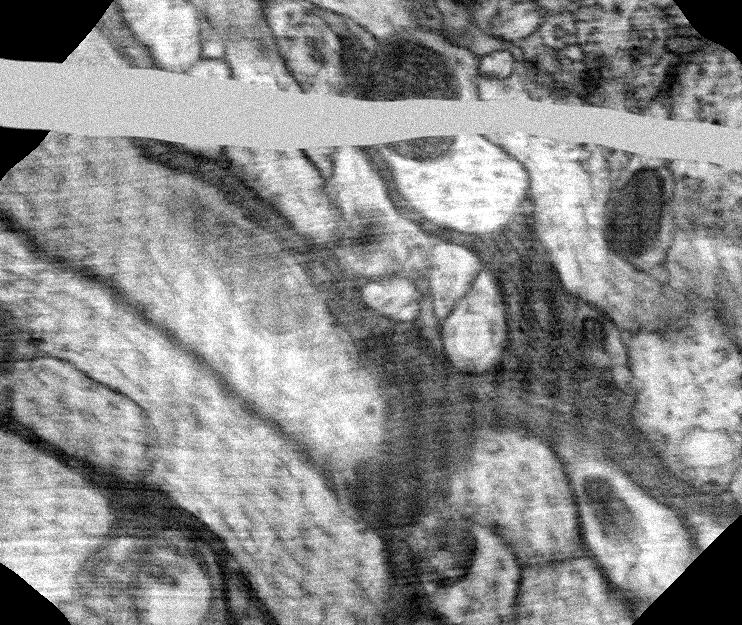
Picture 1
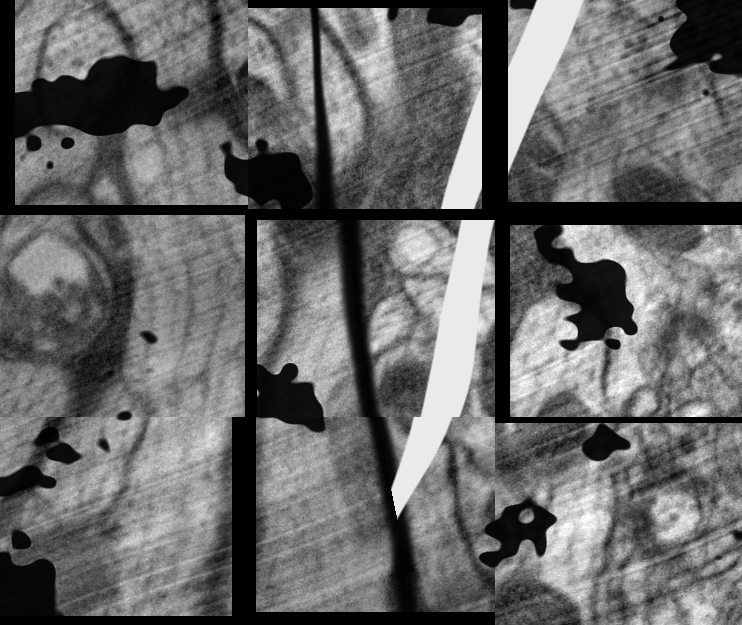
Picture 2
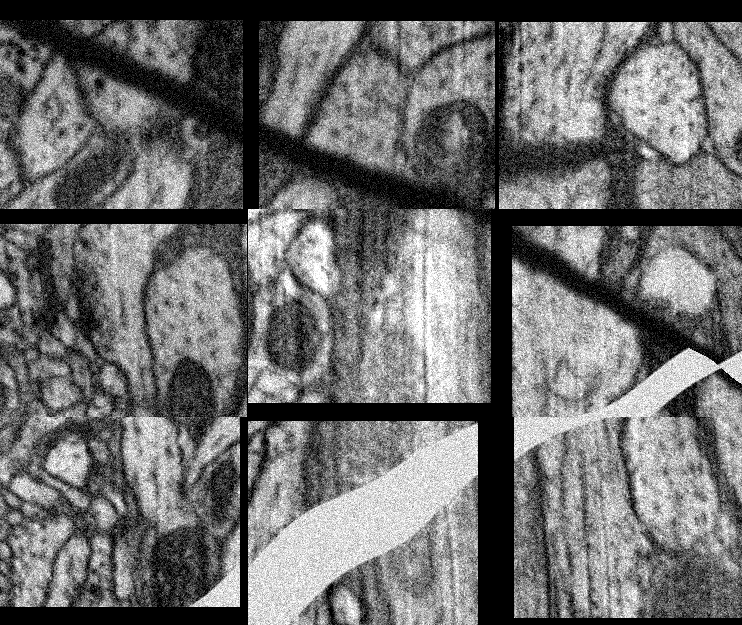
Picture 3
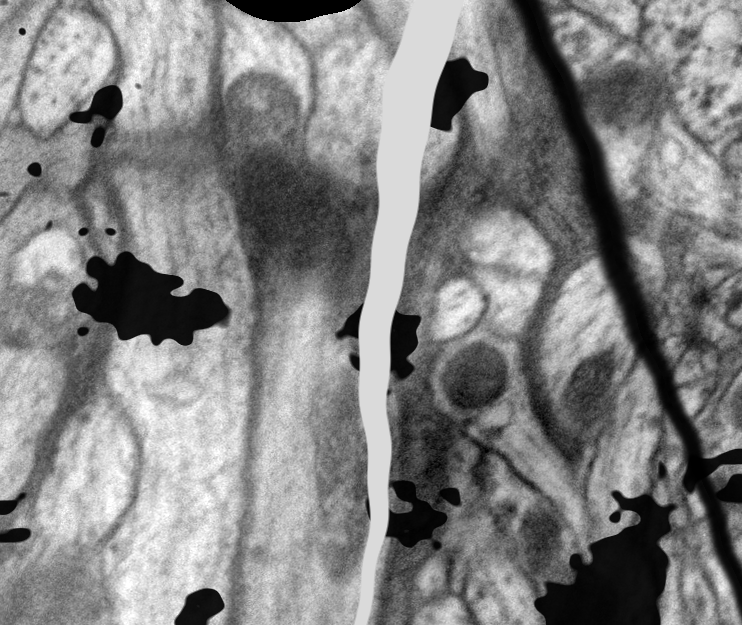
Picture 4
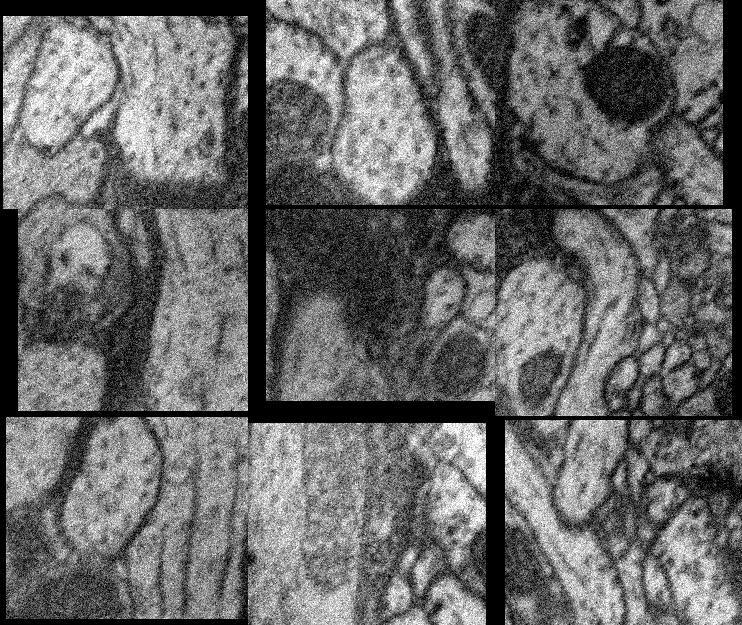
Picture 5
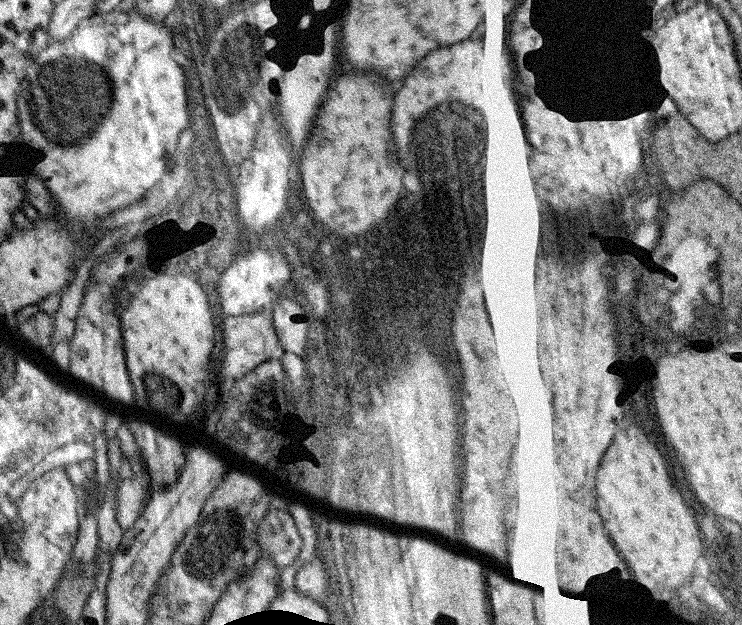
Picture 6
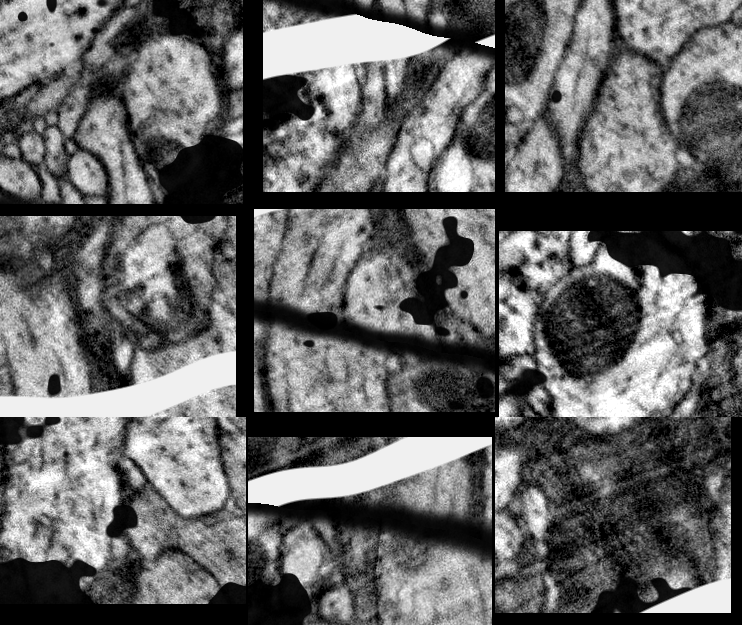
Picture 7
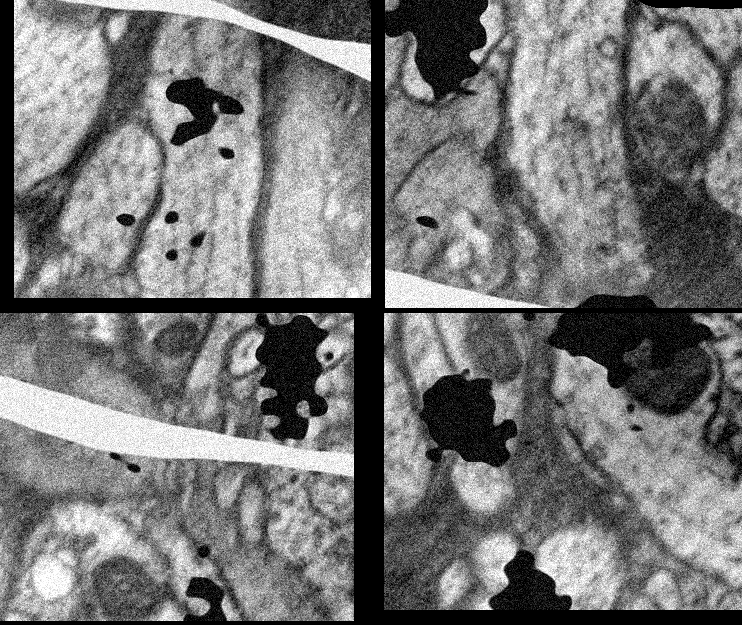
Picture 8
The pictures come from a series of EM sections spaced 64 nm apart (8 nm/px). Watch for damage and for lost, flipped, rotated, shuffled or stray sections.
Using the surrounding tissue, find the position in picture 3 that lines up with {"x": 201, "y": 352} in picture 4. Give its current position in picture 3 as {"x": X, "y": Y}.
{"x": 553, "y": 341}

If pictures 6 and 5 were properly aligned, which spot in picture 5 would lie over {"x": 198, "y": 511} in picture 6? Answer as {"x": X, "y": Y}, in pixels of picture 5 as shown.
{"x": 537, "y": 535}

